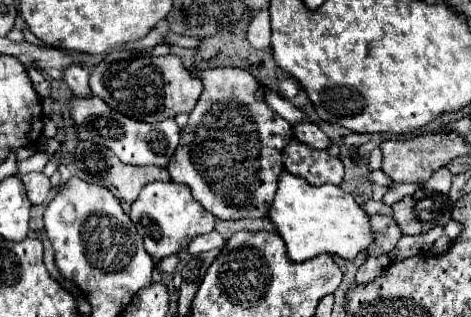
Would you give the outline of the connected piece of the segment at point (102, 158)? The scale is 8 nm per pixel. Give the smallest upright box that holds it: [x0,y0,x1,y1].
[76,142,170,204]

